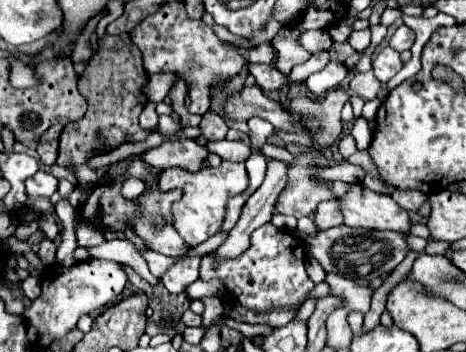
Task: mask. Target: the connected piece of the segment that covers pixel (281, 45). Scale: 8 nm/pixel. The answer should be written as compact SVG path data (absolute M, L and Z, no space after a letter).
M285 32L285 34L277 34L271 42L277 50L277 56L279 56L277 58L277 68L283 74L289 74L293 66L303 64L305 60L309 60L309 52L303 50L295 42L295 38L297 38L297 32Z

